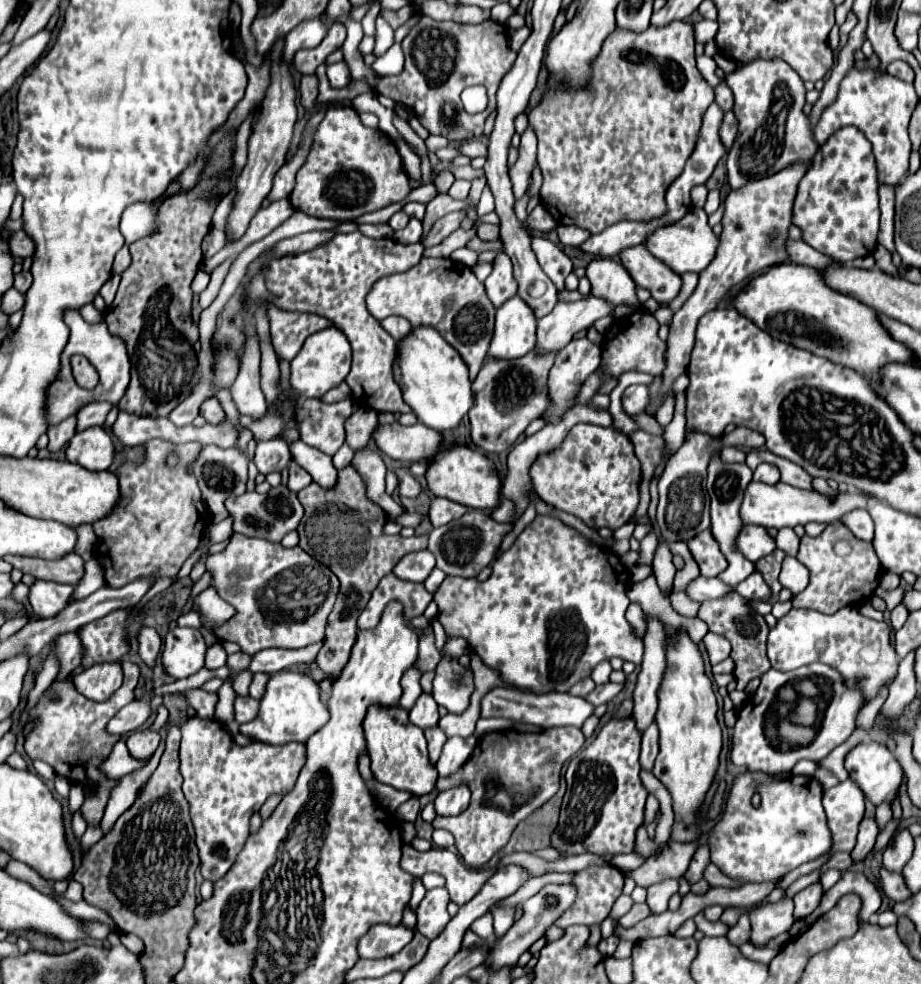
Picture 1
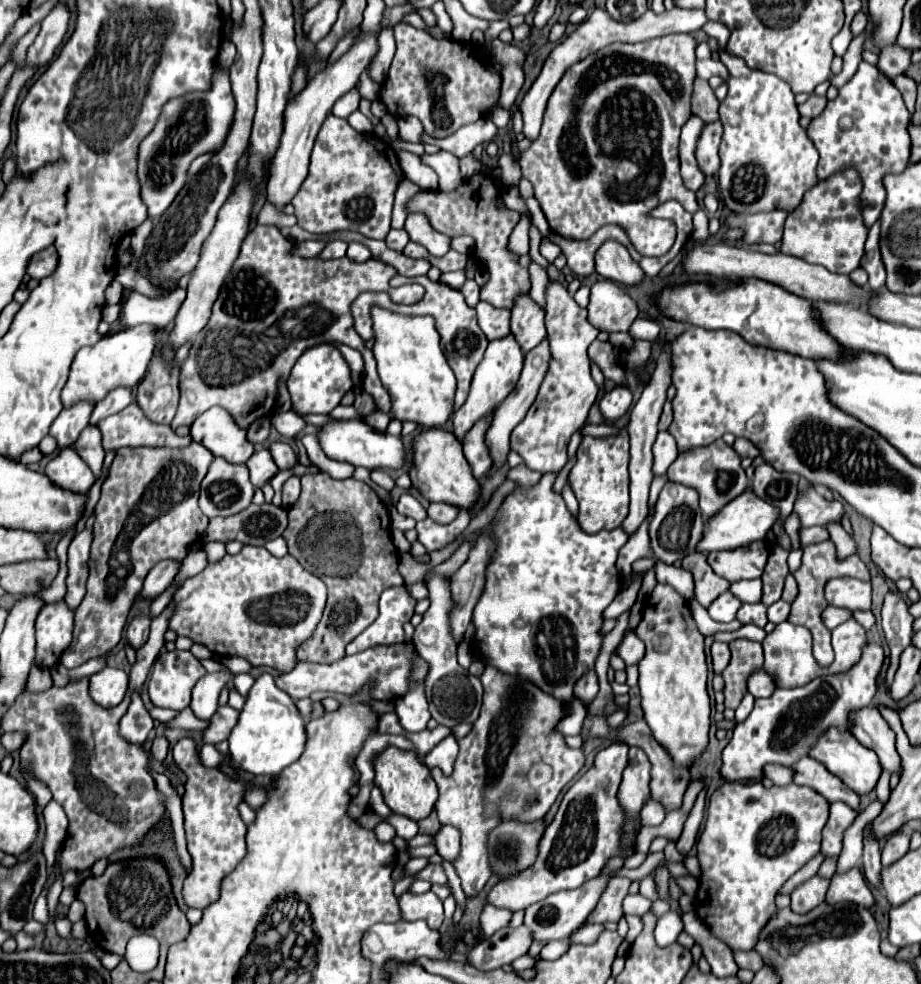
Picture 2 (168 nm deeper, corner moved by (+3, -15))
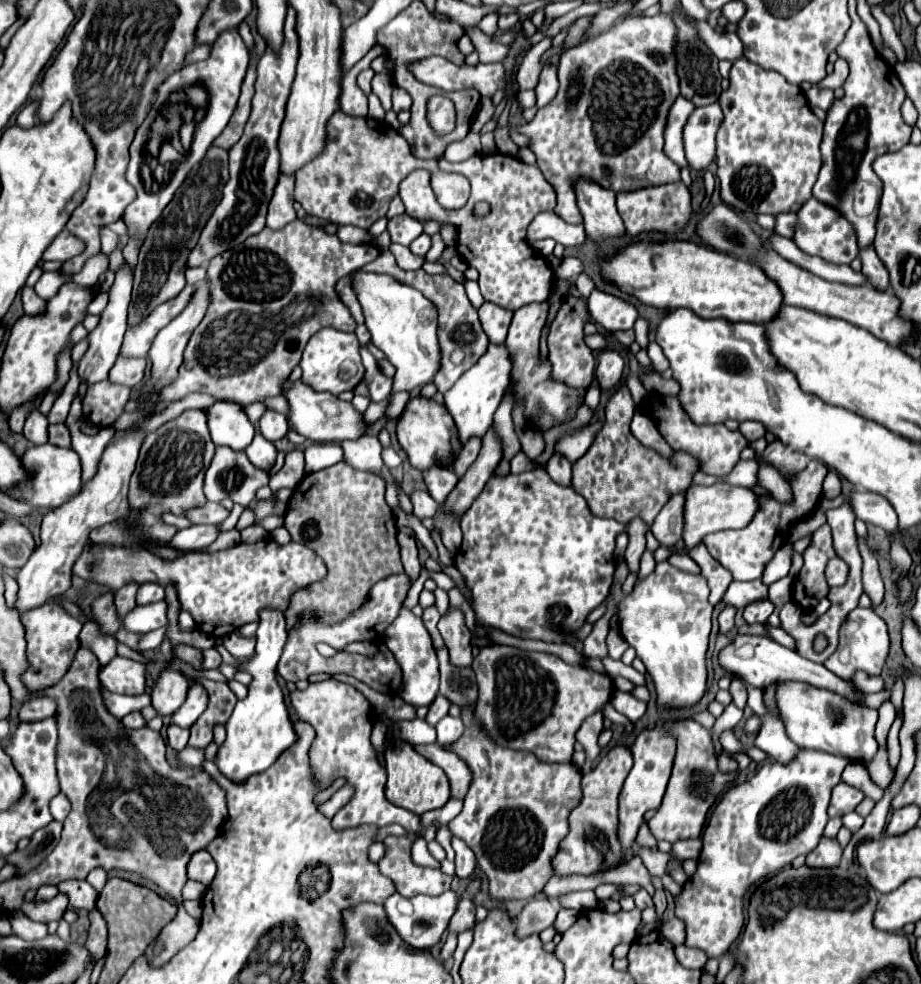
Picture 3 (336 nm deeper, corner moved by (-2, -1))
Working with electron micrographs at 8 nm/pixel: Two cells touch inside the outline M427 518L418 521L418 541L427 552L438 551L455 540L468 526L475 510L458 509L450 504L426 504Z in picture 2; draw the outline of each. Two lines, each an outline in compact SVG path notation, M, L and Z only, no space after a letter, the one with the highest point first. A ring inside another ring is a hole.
M429 503L426 504L427 517L434 520L438 525L446 526L447 524L454 523L457 519L460 509L450 504L443 503Z
M460 509L457 519L454 523L446 526L434 523L431 518L418 521L416 524L416 532L418 533L418 541L424 545L427 552L438 551L455 540L468 526L475 510Z

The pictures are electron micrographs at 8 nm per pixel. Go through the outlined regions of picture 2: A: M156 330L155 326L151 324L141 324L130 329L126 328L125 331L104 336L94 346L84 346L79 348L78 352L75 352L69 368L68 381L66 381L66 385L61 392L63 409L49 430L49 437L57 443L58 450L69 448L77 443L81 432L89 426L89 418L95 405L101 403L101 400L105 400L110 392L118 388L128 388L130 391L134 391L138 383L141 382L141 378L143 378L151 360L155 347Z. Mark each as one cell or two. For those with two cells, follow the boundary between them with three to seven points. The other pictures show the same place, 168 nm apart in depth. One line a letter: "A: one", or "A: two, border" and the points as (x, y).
A: two, border (94, 405), (91, 402), (83, 401), (63, 409)

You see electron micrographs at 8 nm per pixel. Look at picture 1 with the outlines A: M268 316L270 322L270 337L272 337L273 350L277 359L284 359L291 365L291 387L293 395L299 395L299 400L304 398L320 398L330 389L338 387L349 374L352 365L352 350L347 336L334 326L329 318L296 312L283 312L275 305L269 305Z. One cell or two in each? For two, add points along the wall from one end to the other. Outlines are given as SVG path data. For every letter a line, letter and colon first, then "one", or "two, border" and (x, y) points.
A: two, border (333, 326), (313, 332), (302, 343), (290, 362)

